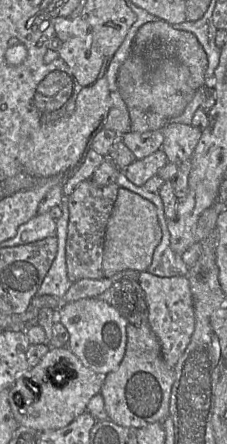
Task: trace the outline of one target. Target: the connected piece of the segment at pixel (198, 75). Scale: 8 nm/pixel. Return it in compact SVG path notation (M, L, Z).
M164 20L147 22L138 29L129 50L132 50L135 54L143 54L148 61L175 58L188 68L190 73L189 85L194 90L206 86L207 55L195 35L189 31L175 29Z

